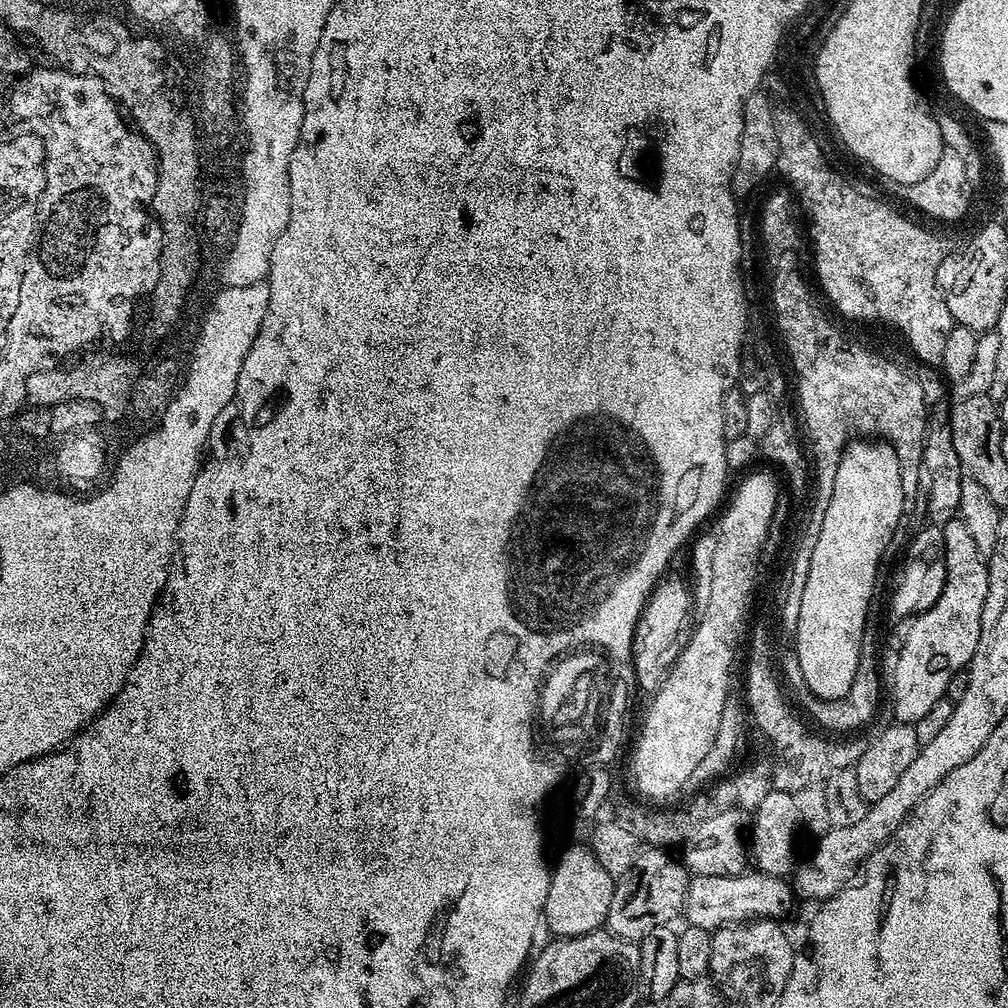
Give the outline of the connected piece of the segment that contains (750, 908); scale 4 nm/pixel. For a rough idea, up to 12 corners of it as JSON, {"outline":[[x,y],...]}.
{"outline":[[692,876],[682,913],[712,932],[792,908],[787,879]]}

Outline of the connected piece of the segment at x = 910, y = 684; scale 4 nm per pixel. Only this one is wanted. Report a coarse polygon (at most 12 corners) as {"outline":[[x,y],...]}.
{"outline":[[966,522],[944,529],[946,582],[907,621],[886,696],[916,725],[967,669],[988,565]]}

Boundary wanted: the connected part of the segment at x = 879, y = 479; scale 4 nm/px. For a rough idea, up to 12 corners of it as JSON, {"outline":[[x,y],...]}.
{"outline":[[849,443],[834,474],[796,664],[852,688],[866,594],[898,516],[898,457]]}

